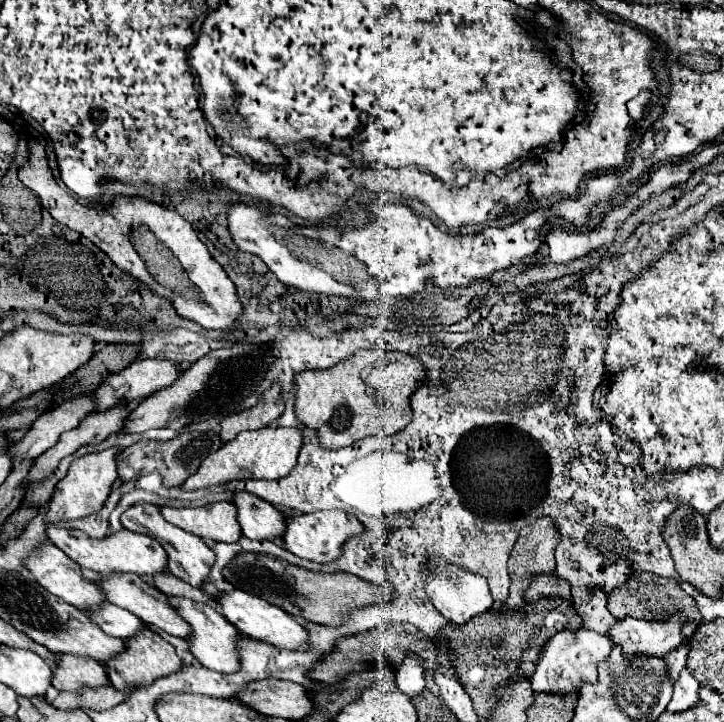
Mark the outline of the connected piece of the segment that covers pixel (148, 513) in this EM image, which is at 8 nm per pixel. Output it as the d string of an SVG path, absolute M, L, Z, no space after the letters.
M141 502L141 504L135 504L131 508L127 508L123 514L121 514L121 524L123 528L131 530L131 532L139 532L139 534L147 534L155 540L159 540L159 544L163 544L165 552L167 552L167 568L173 576L185 580L187 584L199 588L203 584L203 580L209 576L209 570L215 562L215 554L213 550L199 538L199 536L193 536L191 532L185 532L173 524L169 524L161 514L159 514L159 508L153 506L153 504L147 504L147 502Z

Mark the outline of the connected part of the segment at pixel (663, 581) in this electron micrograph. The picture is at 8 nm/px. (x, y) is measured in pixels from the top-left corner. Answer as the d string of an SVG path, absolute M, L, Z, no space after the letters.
M635 572L631 574L631 580L623 584L623 588L613 588L611 596L607 598L607 606L617 620L623 620L625 616L643 618L643 620L665 620L675 610L683 610L689 622L701 622L701 614L695 608L695 600L689 594L685 594L673 578L655 576L649 572Z

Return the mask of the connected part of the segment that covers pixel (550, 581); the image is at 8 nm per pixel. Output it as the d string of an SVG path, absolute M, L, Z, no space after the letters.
M539 574L539 576L535 576L535 580L531 580L531 584L525 590L525 600L533 602L533 600L539 600L543 596L571 598L567 580L559 578L557 574Z

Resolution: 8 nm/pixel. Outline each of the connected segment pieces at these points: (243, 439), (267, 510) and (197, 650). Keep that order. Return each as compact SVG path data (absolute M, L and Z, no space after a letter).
M265 426L259 430L249 430L249 432L241 432L237 434L237 438L233 438L231 442L225 442L217 452L209 454L203 464L197 468L195 474L191 474L185 482L183 482L183 490L197 490L197 488L209 488L209 486L217 486L217 484L225 484L229 480L247 480L247 478L265 478L265 480L275 480L275 478L283 478L287 476L287 472L291 472L297 464L297 454L303 446L303 432L301 428L279 428L279 426Z
M235 492L231 502L237 508L237 520L243 536L253 540L273 540L283 536L285 518L269 502L249 492Z
M169 596L167 602L191 626L191 636L185 642L189 644L189 652L197 658L197 662L201 666L223 672L223 674L231 674L231 672L239 670L239 656L235 650L235 640L241 634L237 628L233 628L227 620L223 620L223 616L219 612L215 612L215 608L211 608L207 604L199 604L199 602L181 598L181 596Z

